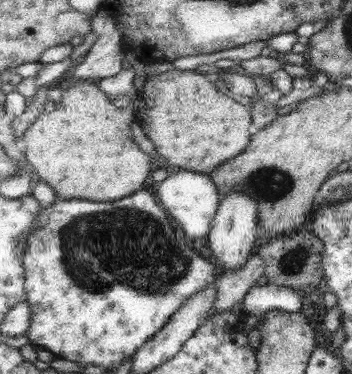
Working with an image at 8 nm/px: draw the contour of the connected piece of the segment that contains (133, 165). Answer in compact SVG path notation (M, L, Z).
M88 80L74 81L68 84L66 86L66 94L62 97L62 100L56 104L57 106L54 109L44 111L44 113L42 113L34 125L27 130L23 139L27 161L33 167L36 178L40 178L50 185L54 194L64 200L82 199L93 200L96 203L114 202L118 199L124 199L126 195L130 195L130 193L134 193L136 189L140 189L140 185L144 183L144 179L148 177L148 171L150 171L150 157L148 157L148 154L142 153L142 151L134 145L134 141L132 141L132 137L130 137L130 127L128 127L134 117L136 117L139 105L128 105L126 108L117 107L113 103L113 100L104 91L102 91L98 82Z

